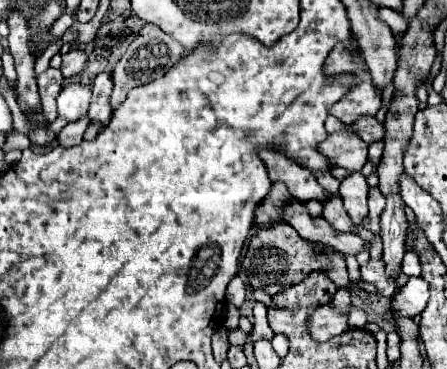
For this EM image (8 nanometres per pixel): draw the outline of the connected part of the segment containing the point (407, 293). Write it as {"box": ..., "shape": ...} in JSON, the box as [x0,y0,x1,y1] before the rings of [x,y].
{"box":[389,277,429,317],"shape":[[[411,277],[395,295],[389,305],[389,311],[397,313],[399,317],[415,317],[419,315],[429,299],[427,281],[421,277]]]}

